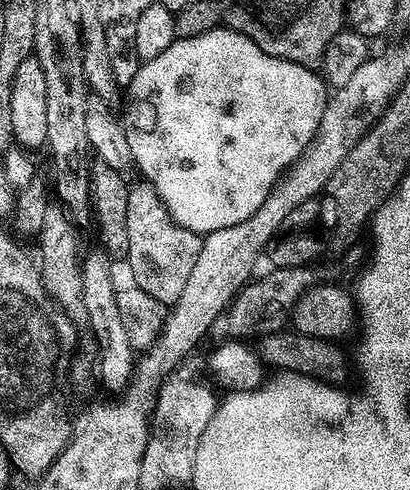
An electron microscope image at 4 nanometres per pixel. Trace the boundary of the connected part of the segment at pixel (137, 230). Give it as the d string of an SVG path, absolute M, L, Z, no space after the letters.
M139 181L139 186L131 185L128 189L128 248L124 255L124 261L130 265L129 277L148 296L155 300L160 300L167 308L174 305L176 300L180 300L180 292L184 292L184 287L188 285L188 276L192 273L192 267L196 265L196 256L200 256L202 238L193 234L188 228L176 224L168 212L168 208L160 200L156 188L152 188L149 182Z

